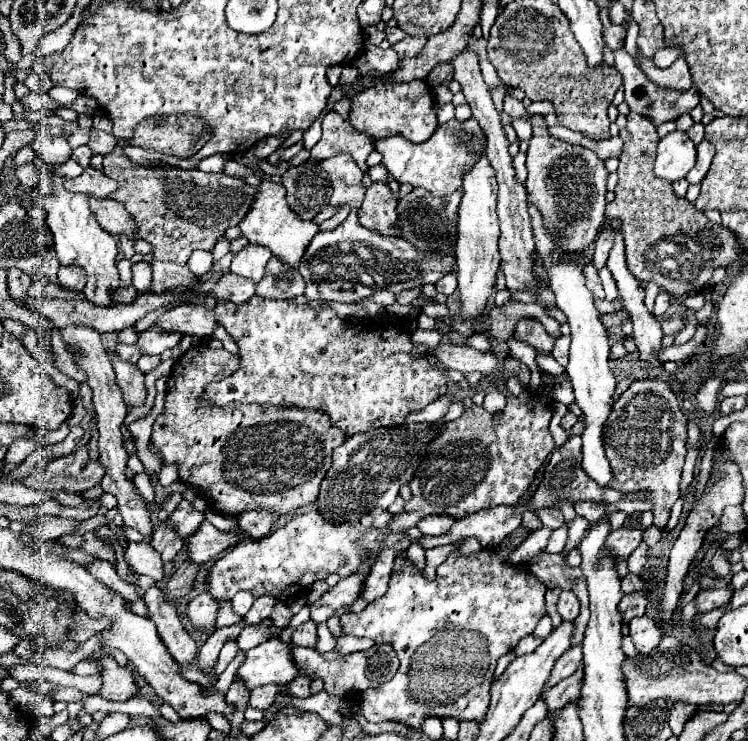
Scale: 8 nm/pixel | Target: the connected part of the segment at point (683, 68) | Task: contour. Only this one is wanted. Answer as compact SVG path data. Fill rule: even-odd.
M641 56L641 70L647 74L649 80L663 88L677 88L677 90L687 90L693 86L691 82L691 72L687 68L685 58L679 58L675 64L671 64L665 70L659 70L653 66L653 62L645 56Z

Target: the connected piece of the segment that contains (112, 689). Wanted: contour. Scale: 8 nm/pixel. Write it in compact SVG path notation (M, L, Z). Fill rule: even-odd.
M101 654L101 658L89 658L101 666L101 688L97 696L105 700L129 700L137 694L137 688L133 684L133 674L127 666L119 666L113 656Z

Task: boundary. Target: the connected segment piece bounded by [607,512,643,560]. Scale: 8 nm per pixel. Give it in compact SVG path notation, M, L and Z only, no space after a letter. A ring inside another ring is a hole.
M641 512L629 514L629 524L623 524L621 528L613 530L607 538L607 544L615 550L615 558L627 558L641 542L643 538L643 526L639 524Z

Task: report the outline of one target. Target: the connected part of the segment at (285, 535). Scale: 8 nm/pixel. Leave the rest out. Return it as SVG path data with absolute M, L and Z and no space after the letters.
M207 508L205 518L215 528L239 532L241 536L239 542L207 570L203 586L215 600L231 600L239 590L251 590L255 596L271 594L279 602L285 602L287 598L297 594L297 586L309 588L313 582L323 580L329 574L347 578L351 576L351 572L355 572L355 568L359 568L359 564L363 564L363 560L373 566L377 558L363 556L363 552L359 552L359 532L365 532L365 528L379 528L383 536L387 536L387 540L383 540L383 548L387 544L395 544L399 536L405 536L405 532L387 532L387 524L391 524L391 514L381 508L373 508L355 524L329 524L319 512L299 514L283 528L259 540L249 538L249 534L237 526L233 516L225 516Z

